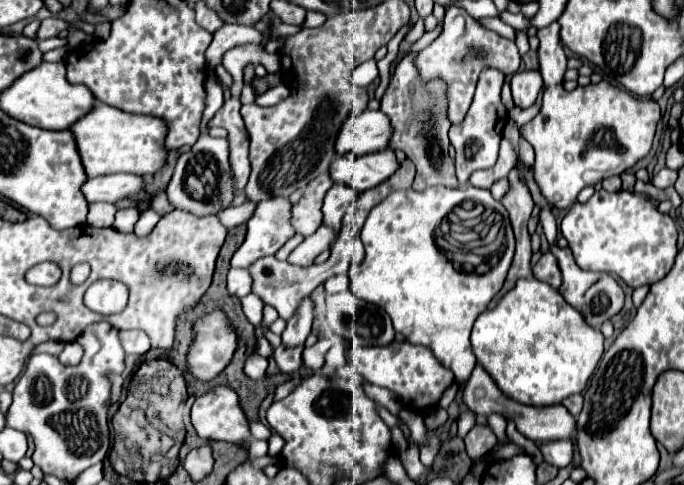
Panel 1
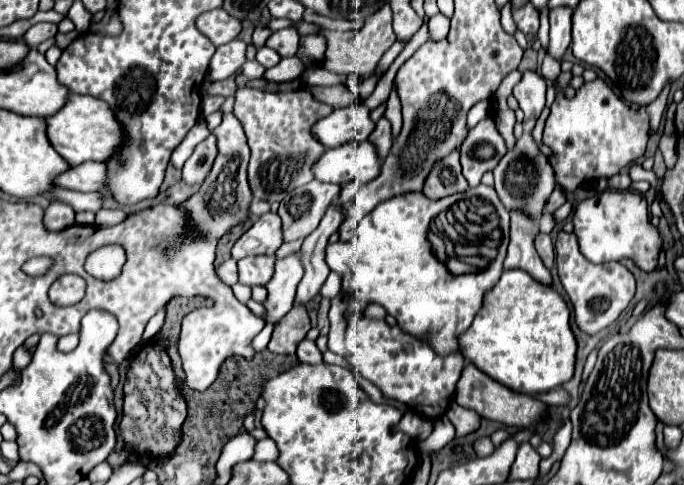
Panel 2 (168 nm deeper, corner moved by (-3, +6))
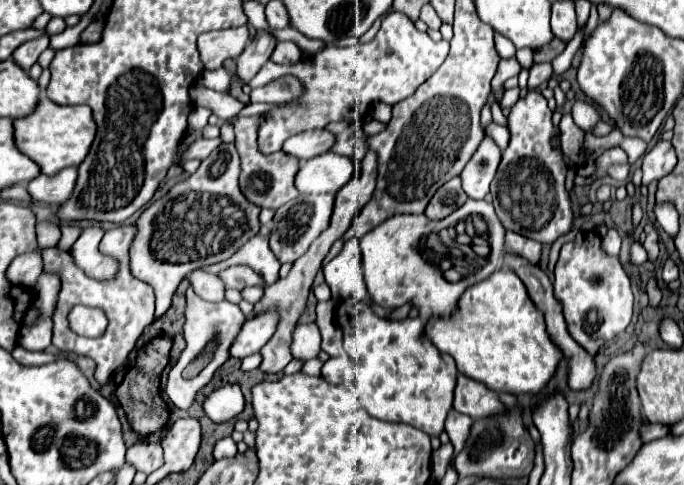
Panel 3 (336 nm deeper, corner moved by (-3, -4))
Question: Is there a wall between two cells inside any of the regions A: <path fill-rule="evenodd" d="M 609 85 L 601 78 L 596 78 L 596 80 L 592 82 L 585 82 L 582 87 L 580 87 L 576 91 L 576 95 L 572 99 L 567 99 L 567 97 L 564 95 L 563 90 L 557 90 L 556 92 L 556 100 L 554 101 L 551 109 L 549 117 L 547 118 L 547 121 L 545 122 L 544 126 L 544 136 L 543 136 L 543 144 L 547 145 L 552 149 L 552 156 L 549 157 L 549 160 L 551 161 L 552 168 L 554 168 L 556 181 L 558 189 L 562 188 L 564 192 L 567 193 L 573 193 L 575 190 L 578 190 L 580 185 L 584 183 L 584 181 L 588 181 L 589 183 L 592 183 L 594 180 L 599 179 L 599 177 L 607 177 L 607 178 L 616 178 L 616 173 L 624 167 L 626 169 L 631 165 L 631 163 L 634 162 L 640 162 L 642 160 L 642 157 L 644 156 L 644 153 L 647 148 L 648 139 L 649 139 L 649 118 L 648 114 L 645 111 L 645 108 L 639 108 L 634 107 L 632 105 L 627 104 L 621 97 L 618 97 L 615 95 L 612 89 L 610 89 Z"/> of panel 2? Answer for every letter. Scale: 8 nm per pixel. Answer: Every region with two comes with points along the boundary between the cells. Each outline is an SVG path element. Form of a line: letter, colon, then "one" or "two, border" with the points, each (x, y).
A: one

